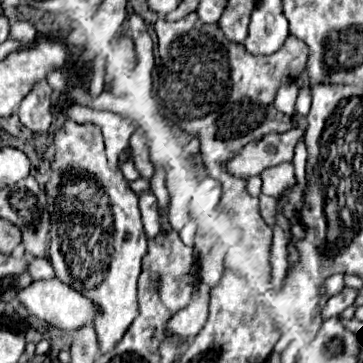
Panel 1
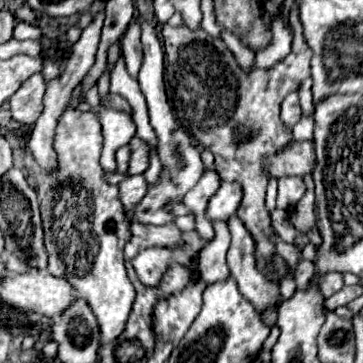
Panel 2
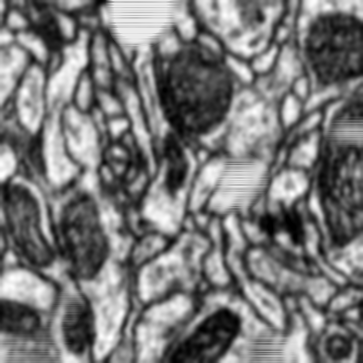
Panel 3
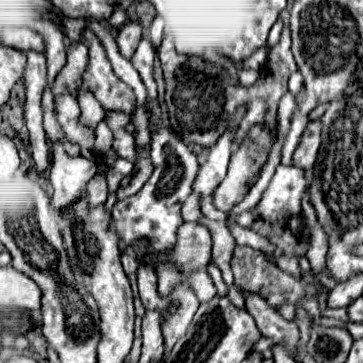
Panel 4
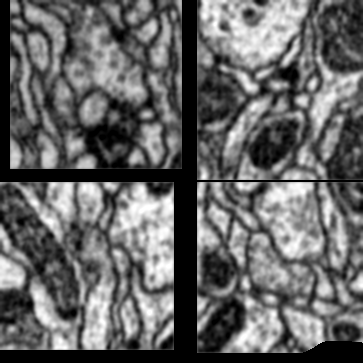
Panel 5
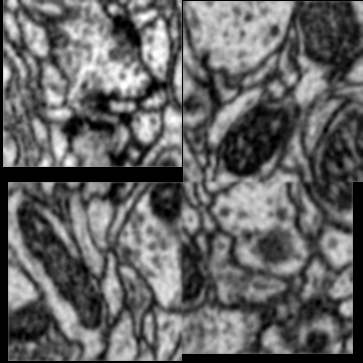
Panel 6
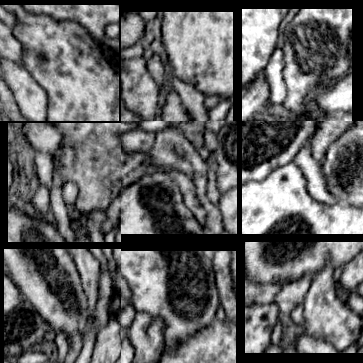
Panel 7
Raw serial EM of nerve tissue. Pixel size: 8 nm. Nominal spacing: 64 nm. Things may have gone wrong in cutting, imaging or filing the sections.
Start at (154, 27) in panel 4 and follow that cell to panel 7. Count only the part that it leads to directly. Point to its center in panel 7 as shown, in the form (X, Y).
(141, 92)

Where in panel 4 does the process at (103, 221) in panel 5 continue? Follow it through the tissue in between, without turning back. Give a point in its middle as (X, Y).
(120, 169)

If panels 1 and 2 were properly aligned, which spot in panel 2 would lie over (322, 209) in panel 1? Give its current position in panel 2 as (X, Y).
(329, 218)

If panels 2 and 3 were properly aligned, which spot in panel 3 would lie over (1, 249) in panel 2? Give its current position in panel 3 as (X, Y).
(5, 244)

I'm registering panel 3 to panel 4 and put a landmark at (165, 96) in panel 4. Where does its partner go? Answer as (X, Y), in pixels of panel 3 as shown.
(164, 91)

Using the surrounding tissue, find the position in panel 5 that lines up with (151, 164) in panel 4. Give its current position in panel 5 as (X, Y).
(163, 148)

